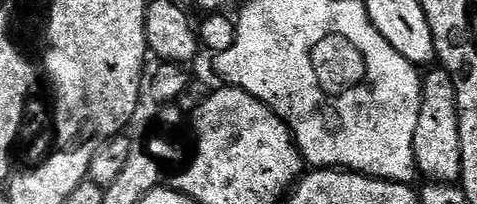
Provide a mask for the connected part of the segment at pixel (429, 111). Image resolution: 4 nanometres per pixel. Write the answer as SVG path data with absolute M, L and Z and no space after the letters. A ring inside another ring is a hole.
M433 68L424 75L421 83L421 107L419 108L419 124L415 124L415 160L418 171L426 179L435 182L456 183L461 176L461 149L459 148L459 116L455 104L455 84L445 70Z

